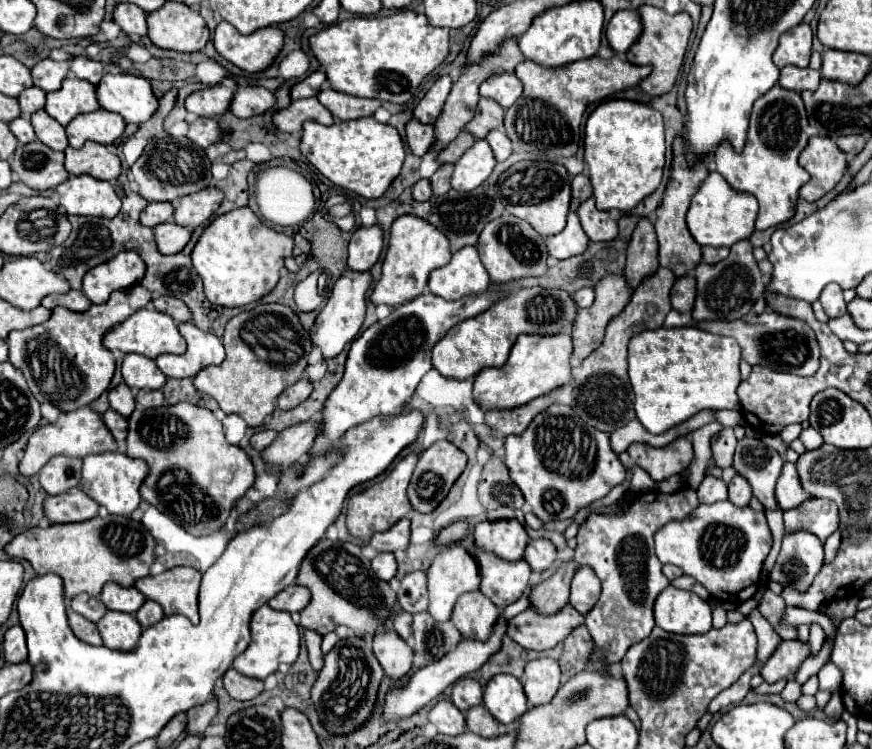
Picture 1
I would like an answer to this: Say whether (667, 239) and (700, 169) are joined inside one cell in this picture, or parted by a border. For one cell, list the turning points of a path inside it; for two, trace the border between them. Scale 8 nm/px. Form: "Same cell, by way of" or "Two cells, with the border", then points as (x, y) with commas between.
Same cell, by way of (671, 213)

